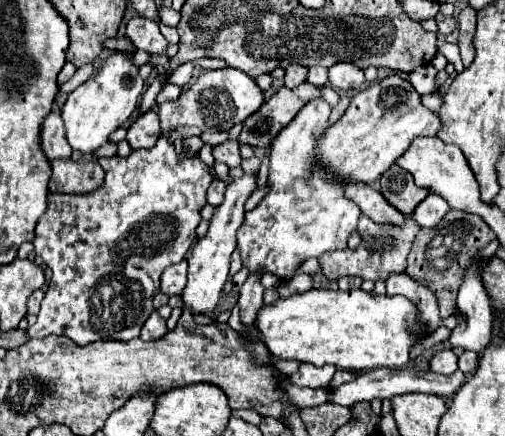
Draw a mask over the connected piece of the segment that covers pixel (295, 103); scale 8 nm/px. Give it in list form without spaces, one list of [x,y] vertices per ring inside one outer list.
[[[303,83],[295,89],[281,87],[251,117],[247,117],[237,143],[259,149],[267,147],[269,141],[273,141],[273,137],[287,125],[287,121],[291,121],[299,109],[315,97],[319,97],[319,89],[311,83]]]

